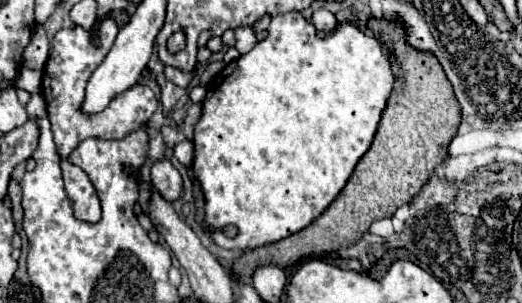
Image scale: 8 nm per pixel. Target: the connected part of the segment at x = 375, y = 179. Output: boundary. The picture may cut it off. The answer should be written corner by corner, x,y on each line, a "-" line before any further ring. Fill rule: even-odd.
370,18
368,28
384,44
396,78
370,150
366,156
362,156
344,190
320,218
316,218
308,228
280,242
246,250
232,262
234,278
252,278
256,268
268,264
292,268
308,256
336,252
356,244
368,232
372,222
392,216
402,204
412,202
412,198
432,176
434,168
448,158
448,144
452,142
462,116
460,104
452,92
452,84
446,80
438,58
410,48
410,44
404,40
404,32
392,22

